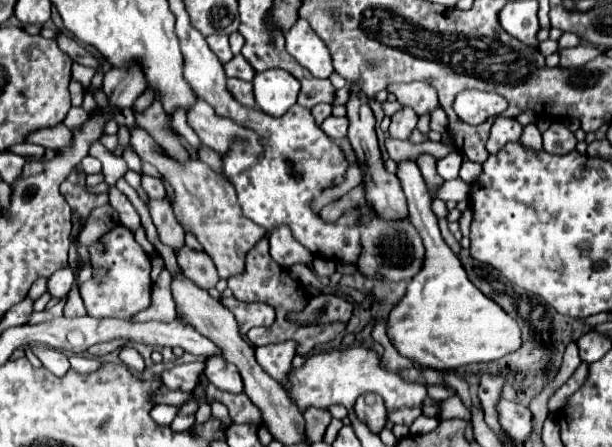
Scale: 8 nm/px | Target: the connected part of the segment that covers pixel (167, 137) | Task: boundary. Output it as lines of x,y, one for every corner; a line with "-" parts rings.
159,101
151,103
151,107
147,107
143,113
137,113
135,119
141,129
151,133
151,137
165,149
167,155
173,155
173,159
179,159
179,161
189,159
189,153
183,149
181,141
177,139
177,135
169,127
171,117
165,115

